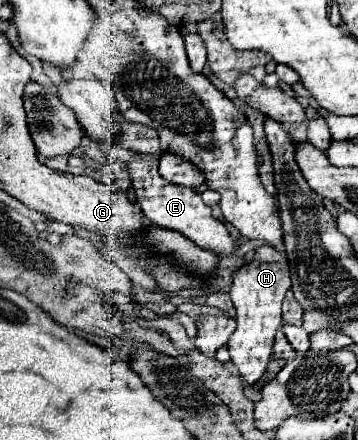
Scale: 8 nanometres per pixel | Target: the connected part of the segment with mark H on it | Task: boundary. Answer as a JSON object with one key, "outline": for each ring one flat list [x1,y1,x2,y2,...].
{"outline":[[271,245,259,247,253,261,249,265,243,265,235,273,229,295,237,309,237,329,231,335,227,349,231,353,231,361,241,373,245,387,257,383,267,369,273,351,273,337,275,331,281,327,281,303,289,287,291,279,289,279,287,257,285,253,273,249]]}

